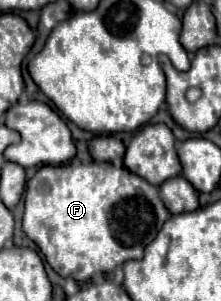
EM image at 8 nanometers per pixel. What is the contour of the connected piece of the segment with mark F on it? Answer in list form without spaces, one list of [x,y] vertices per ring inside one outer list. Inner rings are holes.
[[[108,162],[42,166],[42,168],[34,174],[34,178],[28,182],[28,186],[26,186],[24,204],[26,204],[26,208],[24,208],[24,222],[22,222],[24,234],[38,244],[38,248],[40,248],[42,254],[46,256],[46,262],[52,266],[52,270],[54,270],[56,274],[60,274],[62,278],[72,276],[72,278],[78,280],[78,282],[86,282],[86,280],[90,280],[94,274],[108,274],[108,272],[112,272],[116,266],[124,264],[126,260],[140,260],[142,254],[144,254],[144,248],[152,242],[152,238],[160,232],[162,224],[164,224],[164,222],[168,220],[168,216],[170,216],[170,212],[164,208],[164,204],[162,204],[162,200],[160,200],[160,194],[158,194],[158,188],[156,188],[156,186],[152,186],[152,184],[146,182],[144,178],[132,174],[130,170],[126,170],[126,168],[116,168],[116,166],[108,164]]]

